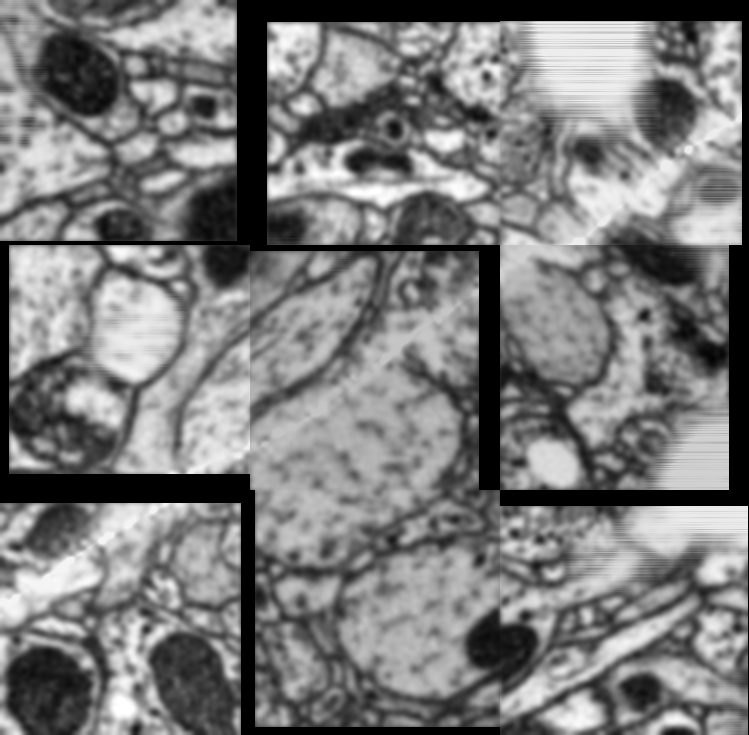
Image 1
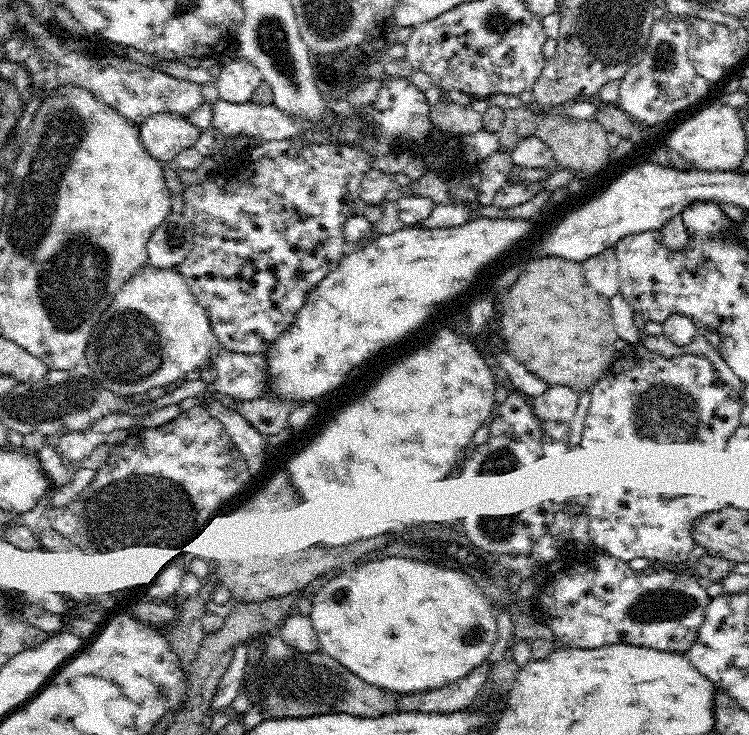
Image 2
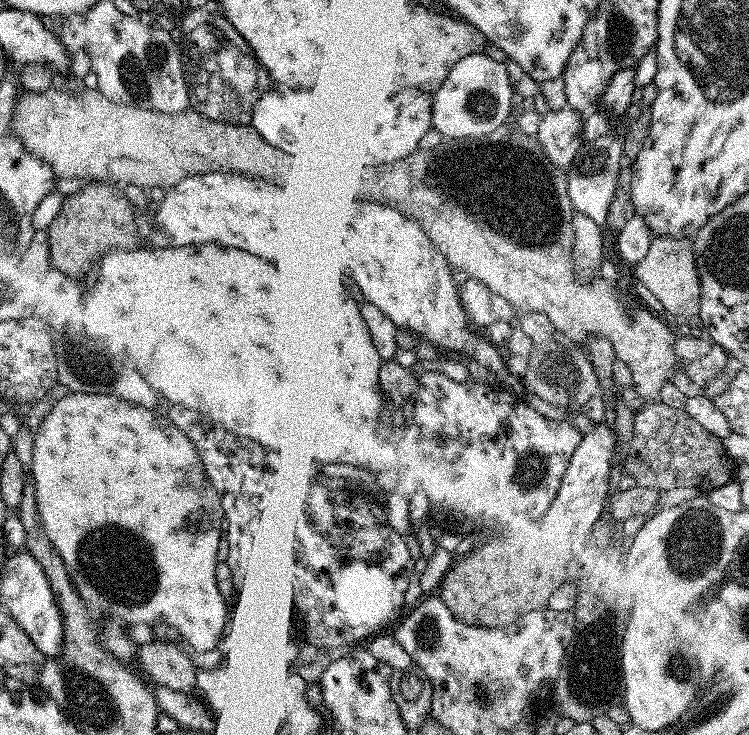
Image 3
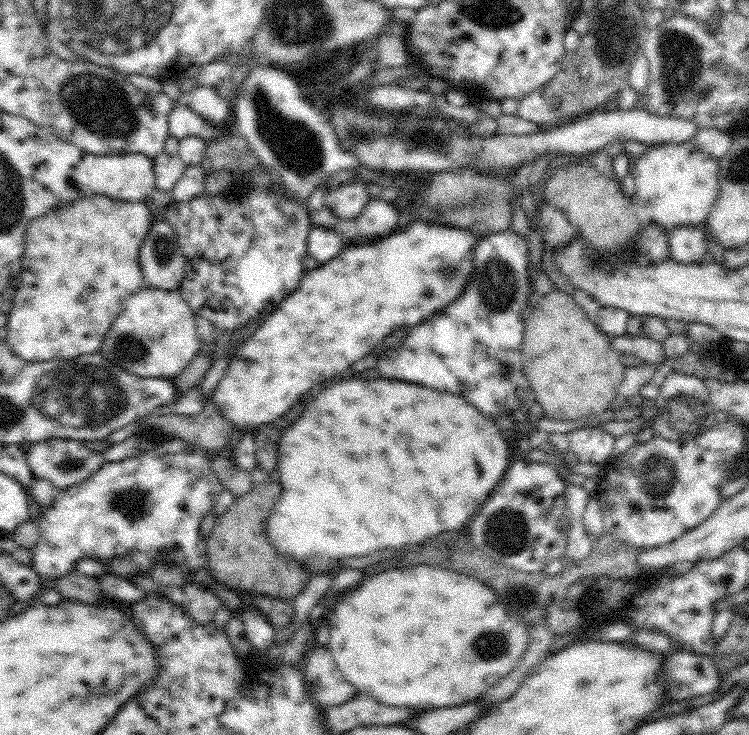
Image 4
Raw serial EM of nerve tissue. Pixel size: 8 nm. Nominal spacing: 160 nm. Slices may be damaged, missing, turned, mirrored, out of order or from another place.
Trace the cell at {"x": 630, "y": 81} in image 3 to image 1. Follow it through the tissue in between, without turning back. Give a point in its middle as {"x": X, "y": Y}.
{"x": 155, "y": 93}

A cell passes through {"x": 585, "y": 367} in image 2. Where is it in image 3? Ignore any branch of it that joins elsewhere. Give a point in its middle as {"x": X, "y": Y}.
{"x": 507, "y": 578}

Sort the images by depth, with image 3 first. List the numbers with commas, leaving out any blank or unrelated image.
3, 1, 4, 2

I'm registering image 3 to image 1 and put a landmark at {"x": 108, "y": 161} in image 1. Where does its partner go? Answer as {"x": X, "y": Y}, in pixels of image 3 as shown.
{"x": 547, "y": 88}

